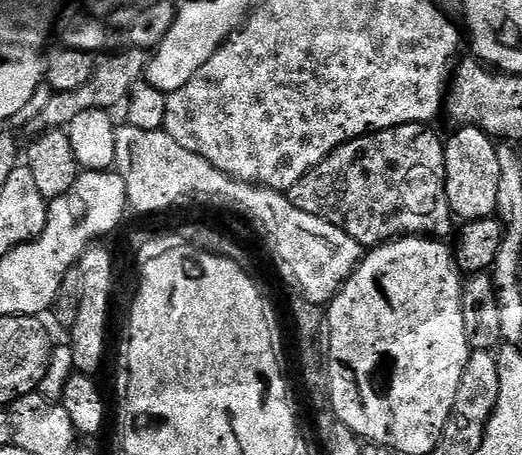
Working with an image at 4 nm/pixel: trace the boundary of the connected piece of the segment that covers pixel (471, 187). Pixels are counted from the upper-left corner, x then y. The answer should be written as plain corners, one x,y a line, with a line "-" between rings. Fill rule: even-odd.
474,126
459,128
445,142
448,203
459,222
479,221
498,212
500,159
495,138

